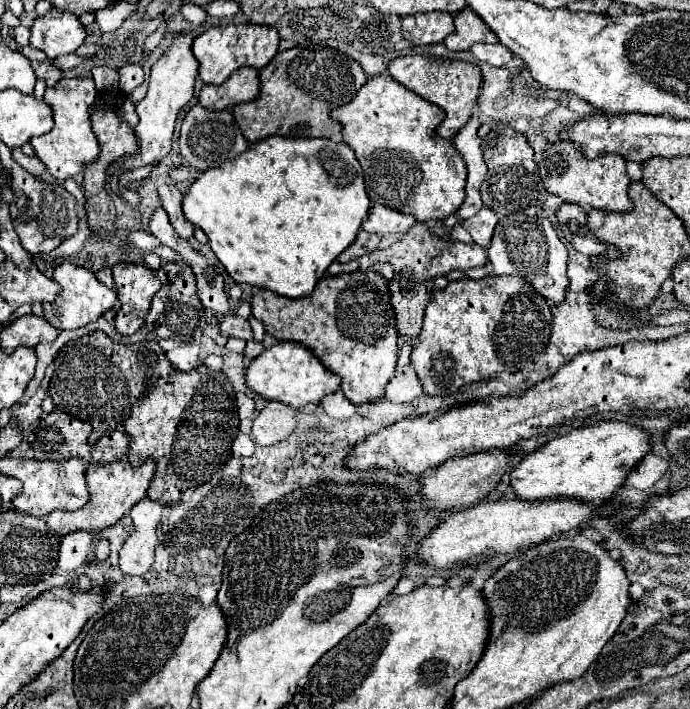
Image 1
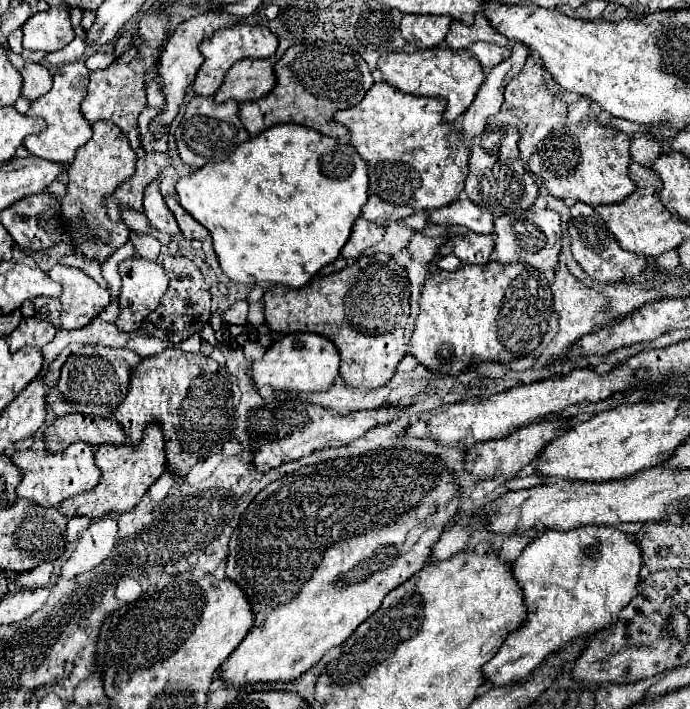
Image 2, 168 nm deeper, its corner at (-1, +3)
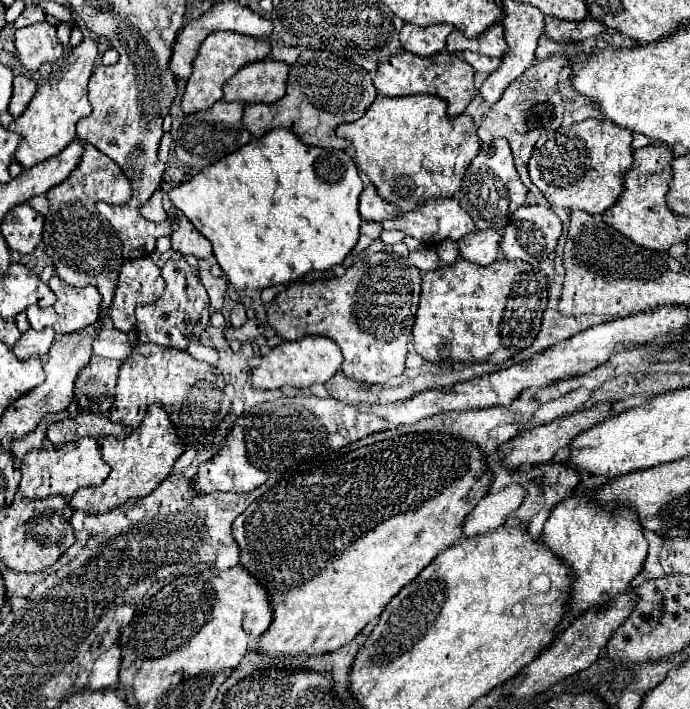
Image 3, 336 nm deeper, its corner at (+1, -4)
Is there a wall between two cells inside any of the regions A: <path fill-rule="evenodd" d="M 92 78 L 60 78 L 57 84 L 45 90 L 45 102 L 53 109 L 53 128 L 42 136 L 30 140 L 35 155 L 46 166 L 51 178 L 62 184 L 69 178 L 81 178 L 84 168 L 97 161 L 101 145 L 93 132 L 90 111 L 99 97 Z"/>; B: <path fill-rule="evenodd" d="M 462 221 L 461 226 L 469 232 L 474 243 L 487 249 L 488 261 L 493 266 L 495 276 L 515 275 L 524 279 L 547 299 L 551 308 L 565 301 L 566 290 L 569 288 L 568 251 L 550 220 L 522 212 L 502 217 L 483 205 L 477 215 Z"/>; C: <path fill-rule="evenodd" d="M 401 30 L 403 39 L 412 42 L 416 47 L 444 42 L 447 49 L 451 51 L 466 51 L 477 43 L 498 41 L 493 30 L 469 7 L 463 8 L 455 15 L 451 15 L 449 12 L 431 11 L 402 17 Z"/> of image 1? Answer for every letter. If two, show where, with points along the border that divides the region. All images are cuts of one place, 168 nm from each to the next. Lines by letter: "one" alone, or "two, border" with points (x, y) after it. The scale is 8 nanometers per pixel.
A: one
B: two, border (500, 216), (495, 224), (487, 249)
C: two, border (454, 15), (454, 28), (444, 38), (444, 41)

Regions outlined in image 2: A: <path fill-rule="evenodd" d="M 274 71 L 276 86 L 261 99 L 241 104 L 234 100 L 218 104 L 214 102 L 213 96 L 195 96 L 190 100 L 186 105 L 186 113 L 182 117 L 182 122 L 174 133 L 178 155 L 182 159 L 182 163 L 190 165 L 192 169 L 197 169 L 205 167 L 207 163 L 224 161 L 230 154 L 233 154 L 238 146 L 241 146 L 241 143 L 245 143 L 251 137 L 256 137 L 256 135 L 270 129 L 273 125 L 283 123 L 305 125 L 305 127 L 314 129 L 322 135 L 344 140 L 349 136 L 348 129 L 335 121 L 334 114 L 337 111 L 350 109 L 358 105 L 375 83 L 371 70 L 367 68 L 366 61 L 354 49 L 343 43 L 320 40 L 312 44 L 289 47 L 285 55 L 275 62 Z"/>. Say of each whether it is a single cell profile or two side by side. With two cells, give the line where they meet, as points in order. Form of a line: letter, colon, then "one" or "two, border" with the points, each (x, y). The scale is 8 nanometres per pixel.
A: two, border (239, 104), (239, 120), (251, 136)

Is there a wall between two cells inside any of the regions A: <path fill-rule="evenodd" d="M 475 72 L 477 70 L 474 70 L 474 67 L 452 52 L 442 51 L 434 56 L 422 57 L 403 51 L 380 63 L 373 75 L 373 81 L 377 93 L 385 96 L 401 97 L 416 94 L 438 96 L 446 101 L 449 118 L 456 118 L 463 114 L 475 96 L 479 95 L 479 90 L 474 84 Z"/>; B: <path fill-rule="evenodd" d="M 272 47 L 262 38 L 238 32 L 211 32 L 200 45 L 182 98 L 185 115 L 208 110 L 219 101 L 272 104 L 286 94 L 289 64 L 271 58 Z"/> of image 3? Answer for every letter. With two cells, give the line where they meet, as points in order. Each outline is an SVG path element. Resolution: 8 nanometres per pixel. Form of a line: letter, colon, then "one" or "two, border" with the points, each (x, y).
A: one
B: two, border (270, 57), (251, 61), (240, 67), (223, 84), (221, 100)

